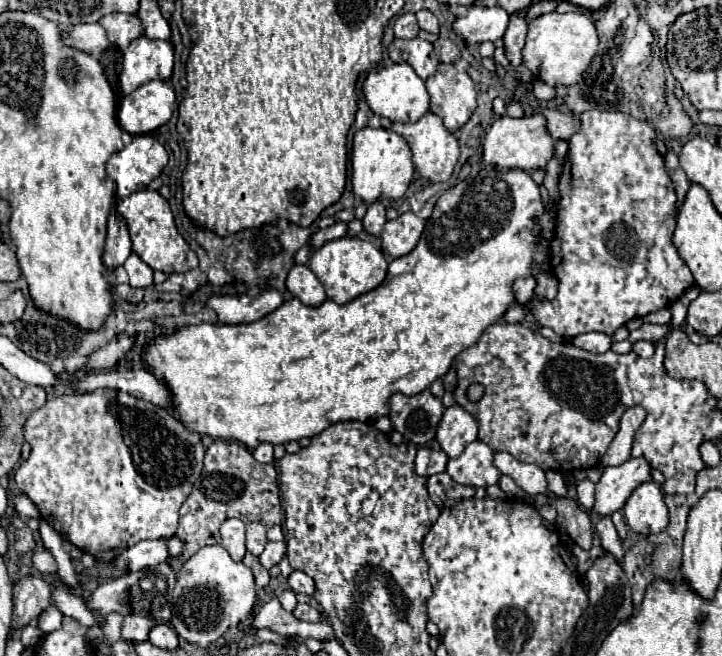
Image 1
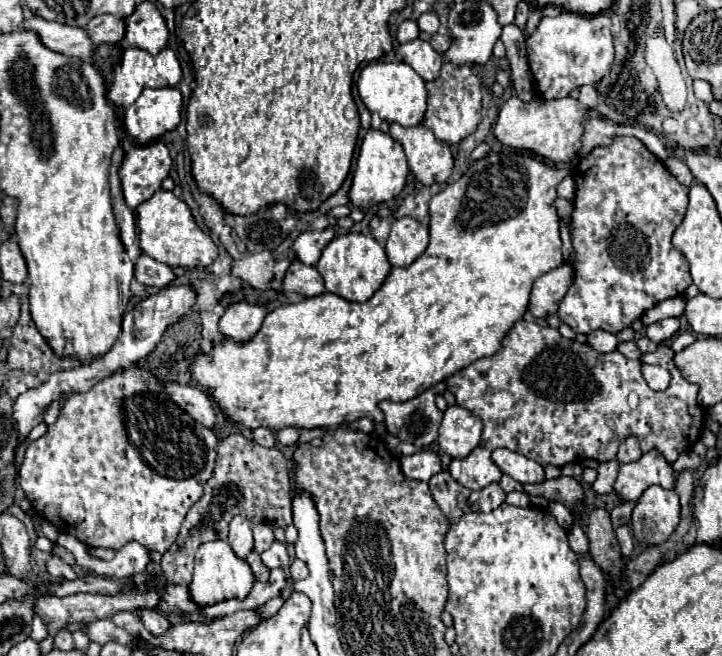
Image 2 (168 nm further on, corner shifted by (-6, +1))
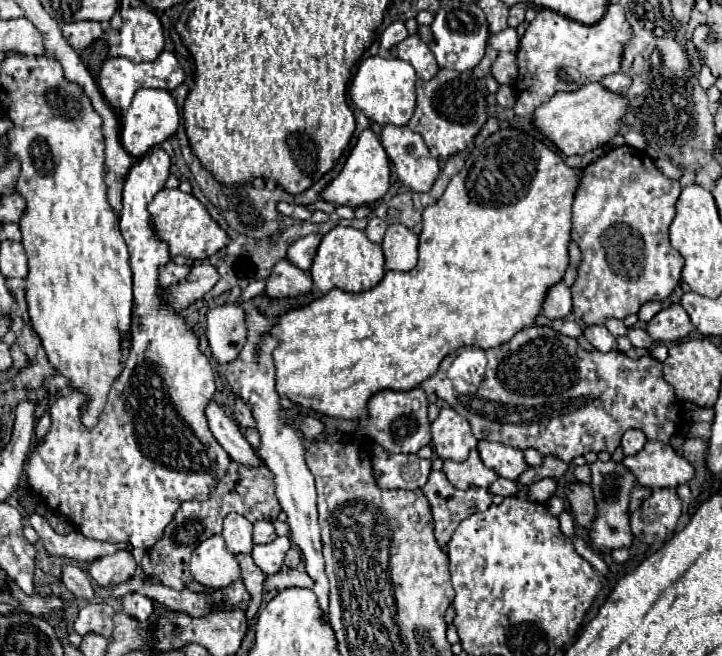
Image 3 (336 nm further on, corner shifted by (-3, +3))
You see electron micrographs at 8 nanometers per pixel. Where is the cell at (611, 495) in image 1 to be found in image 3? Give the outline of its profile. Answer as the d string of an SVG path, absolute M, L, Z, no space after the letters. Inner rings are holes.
M648 442L638 454L626 456L624 466L636 476L636 484L646 488L676 488L694 478L690 462L664 442Z

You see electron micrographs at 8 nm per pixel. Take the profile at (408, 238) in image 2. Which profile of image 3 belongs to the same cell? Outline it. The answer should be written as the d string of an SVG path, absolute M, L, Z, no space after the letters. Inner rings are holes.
M390 224L382 242L386 270L410 272L418 258L418 236L404 224Z

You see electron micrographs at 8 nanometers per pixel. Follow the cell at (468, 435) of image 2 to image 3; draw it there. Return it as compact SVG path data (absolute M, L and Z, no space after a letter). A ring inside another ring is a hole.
M442 408L440 416L432 422L432 444L436 454L446 460L464 462L478 440L474 438L470 424L452 408Z

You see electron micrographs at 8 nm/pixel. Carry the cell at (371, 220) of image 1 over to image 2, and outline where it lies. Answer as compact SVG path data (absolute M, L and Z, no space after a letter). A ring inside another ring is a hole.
M373 216L369 226L371 226L371 232L373 232L375 240L383 242L383 240L389 236L389 230L391 230L391 220L387 220L387 218L381 218L381 216Z

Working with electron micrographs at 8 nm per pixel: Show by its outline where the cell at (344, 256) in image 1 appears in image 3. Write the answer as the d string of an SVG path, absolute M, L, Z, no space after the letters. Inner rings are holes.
M336 226L322 238L310 274L316 288L324 294L332 288L340 288L344 292L366 292L384 278L384 254L380 244L370 242L362 230Z

